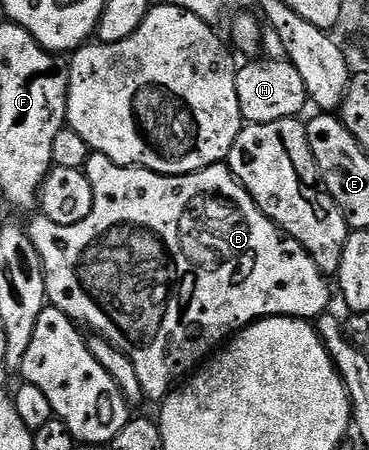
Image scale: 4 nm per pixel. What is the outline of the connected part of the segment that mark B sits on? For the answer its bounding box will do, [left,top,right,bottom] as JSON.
[27,152,330,403]

